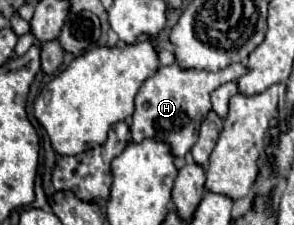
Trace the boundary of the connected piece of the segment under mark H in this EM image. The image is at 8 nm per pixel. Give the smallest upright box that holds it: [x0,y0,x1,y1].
[130,63,248,159]

